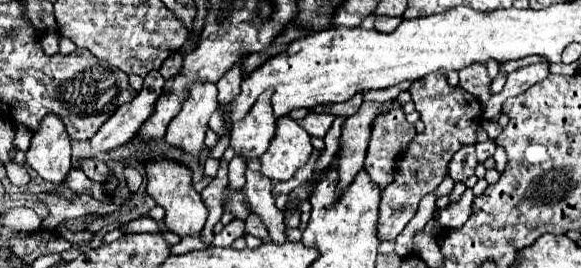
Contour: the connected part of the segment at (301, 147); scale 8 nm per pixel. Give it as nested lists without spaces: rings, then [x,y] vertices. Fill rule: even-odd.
[[[280,117],[268,151],[260,157],[262,173],[274,181],[288,181],[312,153],[310,135],[290,117]]]

